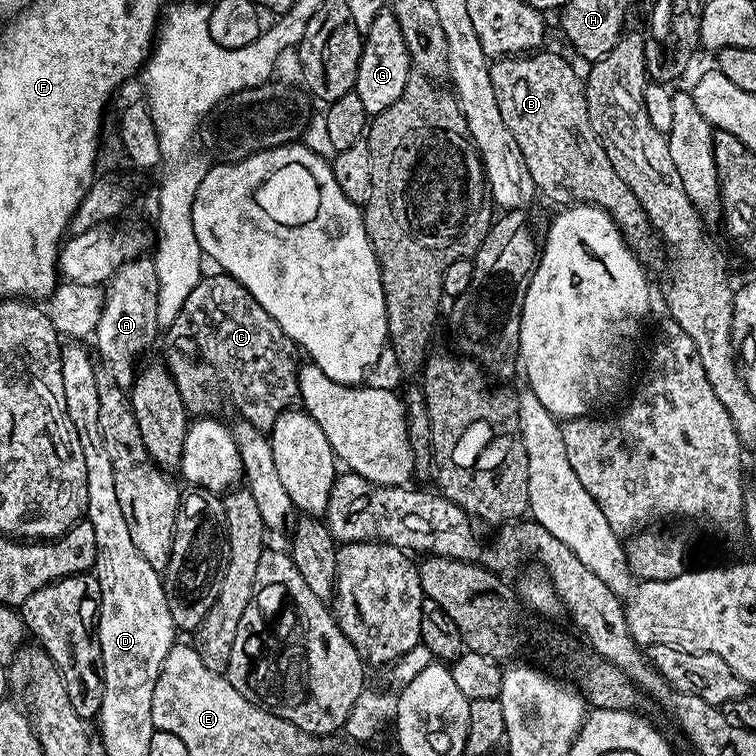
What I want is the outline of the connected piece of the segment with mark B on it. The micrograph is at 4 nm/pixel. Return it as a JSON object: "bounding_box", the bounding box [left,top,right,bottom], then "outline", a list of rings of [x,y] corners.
{"bounding_box":[490,50,658,262],"outline":[[[536,50],[531,54],[513,54],[500,58],[490,67],[490,82],[494,82],[494,98],[498,98],[498,110],[502,110],[502,122],[510,126],[510,134],[514,134],[514,142],[518,142],[518,150],[522,150],[522,158],[526,158],[526,166],[530,170],[530,178],[534,178],[537,189],[544,192],[559,206],[575,206],[593,204],[603,212],[612,215],[612,220],[620,228],[632,251],[641,261],[648,262],[652,251],[658,245],[648,215],[642,210],[638,198],[634,198],[634,190],[618,178],[618,170],[610,166],[610,158],[606,158],[606,150],[594,134],[588,117],[588,107],[584,97],[585,81],[572,69],[572,64],[564,56],[556,52]]]}

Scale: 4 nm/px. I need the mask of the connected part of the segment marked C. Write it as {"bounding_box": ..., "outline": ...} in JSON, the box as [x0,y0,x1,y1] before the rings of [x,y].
{"bounding_box":[163,274,298,430],"outline":[[[227,274],[205,275],[194,286],[190,298],[186,298],[186,306],[174,318],[174,322],[163,333],[164,357],[163,363],[168,372],[174,378],[178,390],[182,394],[182,402],[187,406],[189,413],[200,414],[204,407],[211,402],[212,396],[208,393],[208,380],[202,373],[196,372],[192,376],[192,364],[188,360],[176,360],[176,352],[184,356],[201,356],[210,367],[216,371],[216,376],[224,380],[228,387],[228,396],[236,403],[236,408],[243,419],[248,420],[254,427],[261,430],[270,430],[274,422],[297,399],[298,389],[296,386],[296,374],[298,371],[298,360],[292,357],[294,345],[288,335],[258,306],[256,299],[235,278]]]}

